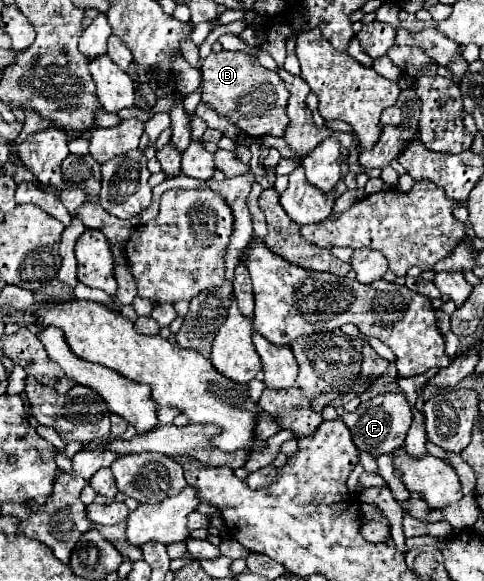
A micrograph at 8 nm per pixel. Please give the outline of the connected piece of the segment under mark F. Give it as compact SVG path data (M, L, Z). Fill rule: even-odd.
M388 392L388 394L378 394L372 400L362 402L354 412L344 412L342 420L352 432L352 440L356 448L366 450L376 460L378 456L386 452L394 452L404 444L406 432L412 424L412 412L402 392Z

